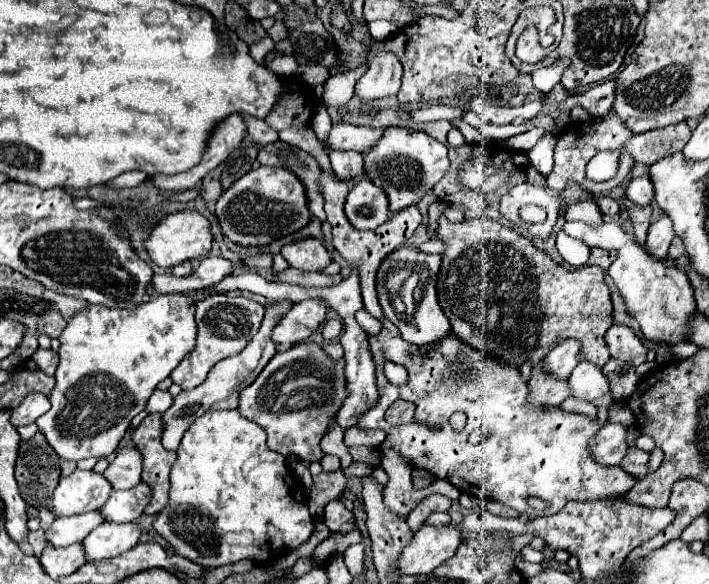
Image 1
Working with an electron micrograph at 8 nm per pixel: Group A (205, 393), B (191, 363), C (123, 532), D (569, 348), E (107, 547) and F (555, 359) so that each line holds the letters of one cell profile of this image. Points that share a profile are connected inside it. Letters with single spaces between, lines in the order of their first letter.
A
B
C E
D F

